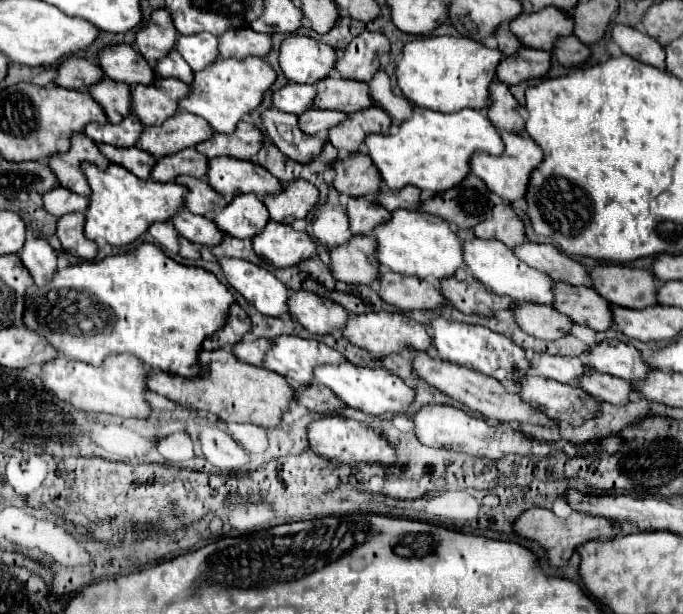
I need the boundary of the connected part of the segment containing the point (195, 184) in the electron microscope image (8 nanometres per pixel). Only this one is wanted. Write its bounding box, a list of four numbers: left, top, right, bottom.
[178,178,226,218]

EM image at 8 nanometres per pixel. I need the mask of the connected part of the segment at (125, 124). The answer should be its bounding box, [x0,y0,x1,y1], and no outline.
[84,114,146,146]

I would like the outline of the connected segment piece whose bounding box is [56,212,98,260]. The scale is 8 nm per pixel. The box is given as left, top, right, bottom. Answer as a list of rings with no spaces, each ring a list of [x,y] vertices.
[[[74,212],[74,214],[66,214],[58,220],[58,238],[64,246],[64,250],[72,256],[84,258],[84,260],[94,260],[98,254],[98,246],[96,242],[88,240],[82,234],[82,212]]]

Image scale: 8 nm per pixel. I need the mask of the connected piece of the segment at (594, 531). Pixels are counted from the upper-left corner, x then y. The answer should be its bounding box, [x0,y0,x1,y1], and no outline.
[514,508,618,568]

